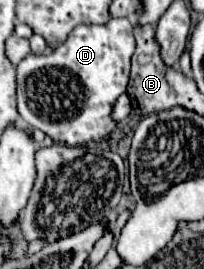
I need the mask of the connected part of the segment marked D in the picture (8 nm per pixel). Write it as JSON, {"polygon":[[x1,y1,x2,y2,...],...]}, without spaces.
{"polygon":[[128,19,74,27,68,39,52,53,28,55,18,63,16,83,20,117,60,145,72,147,106,139,116,127,110,111,114,101,126,93,132,53,134,35]]}

